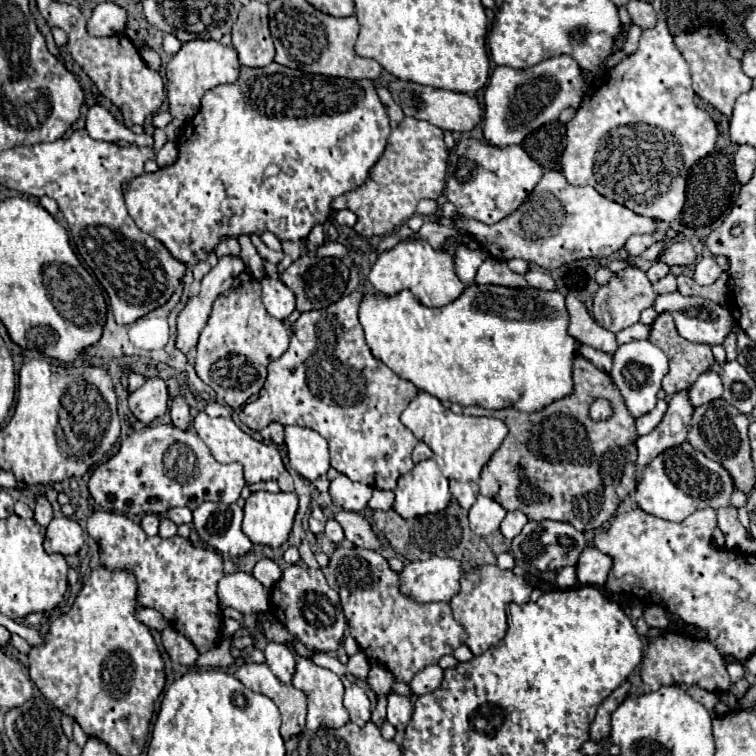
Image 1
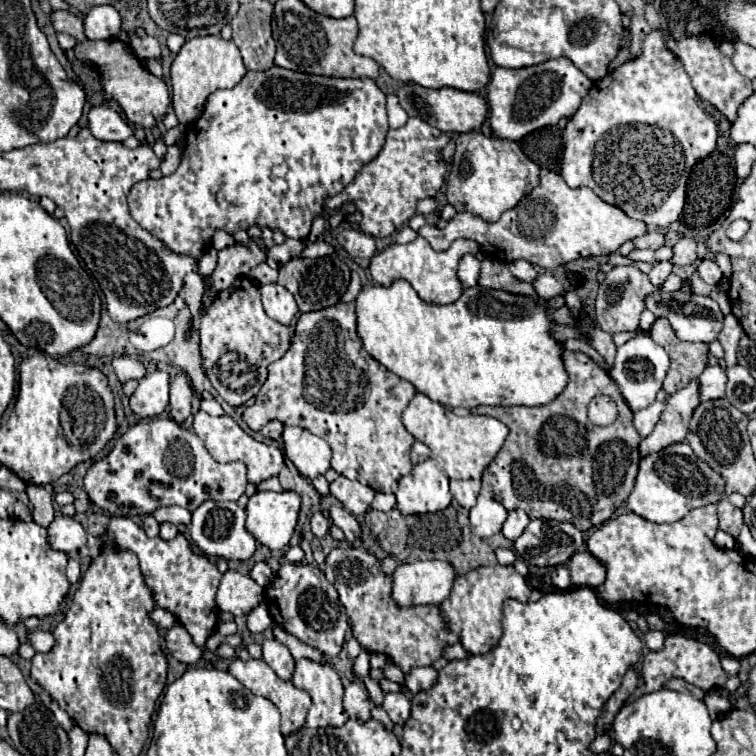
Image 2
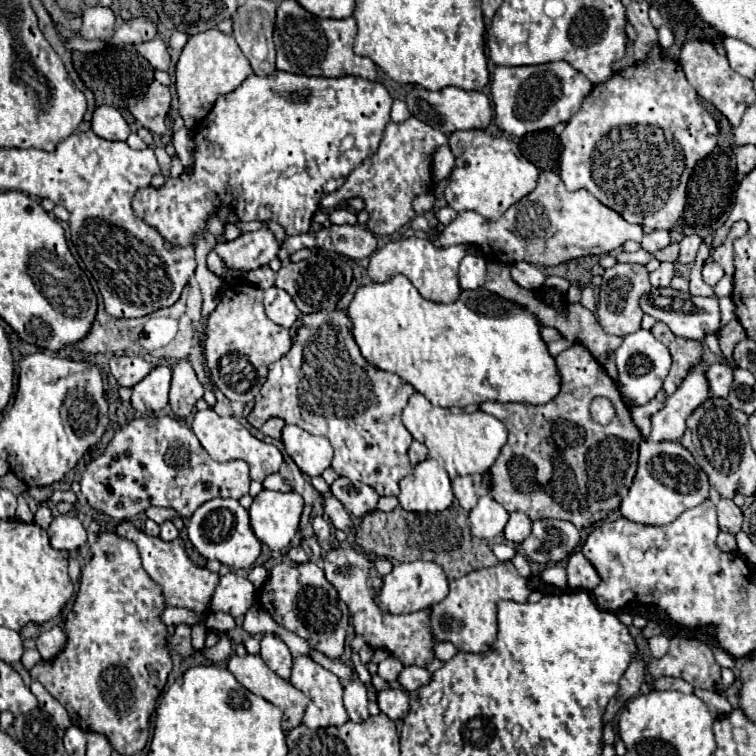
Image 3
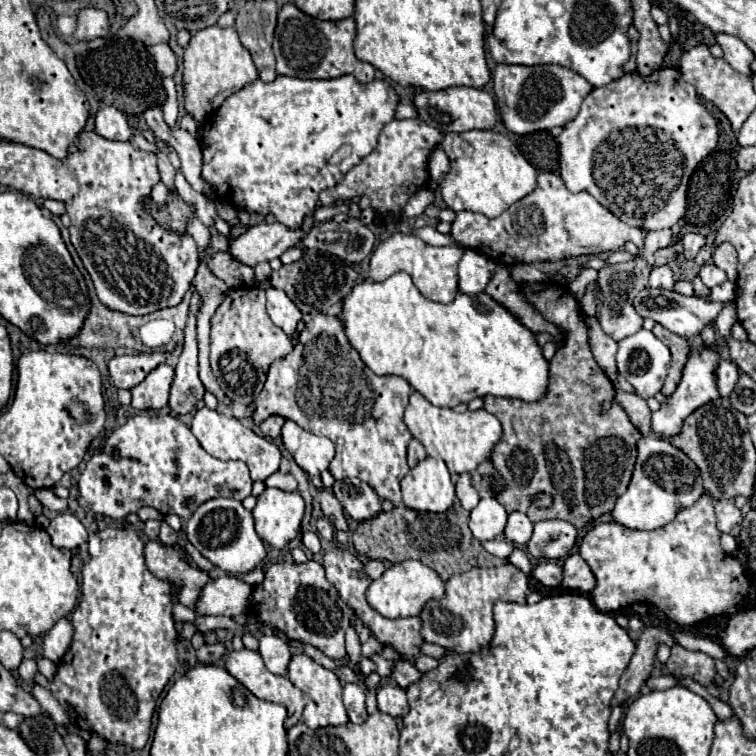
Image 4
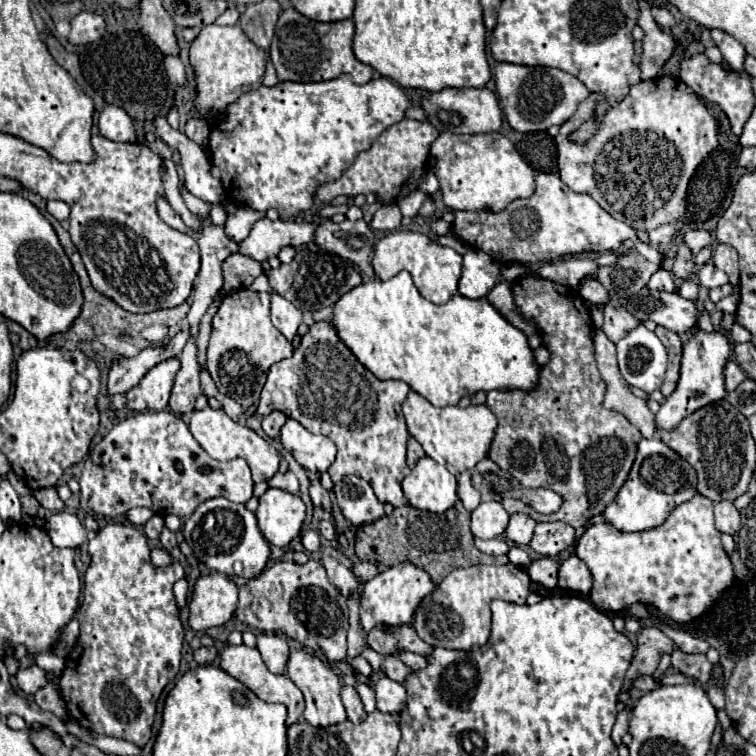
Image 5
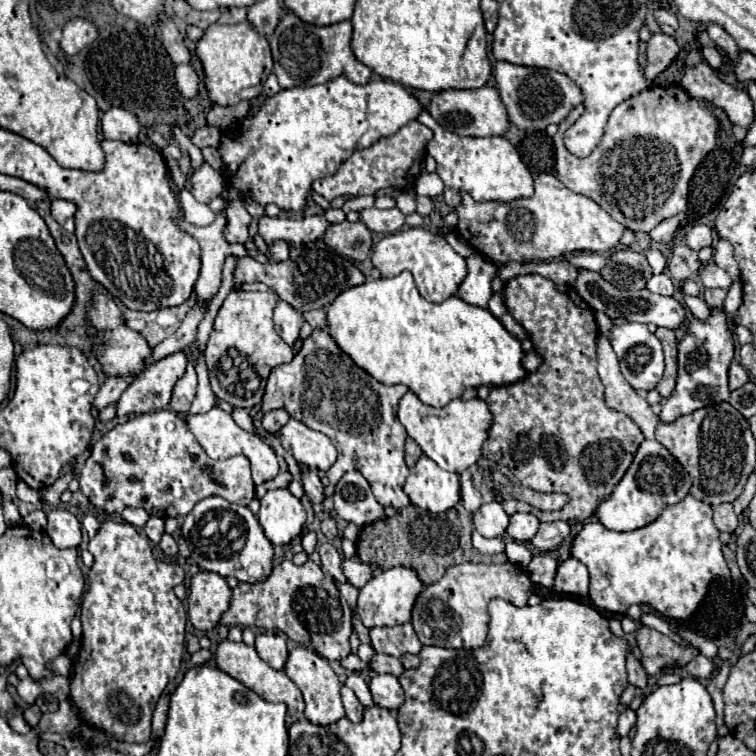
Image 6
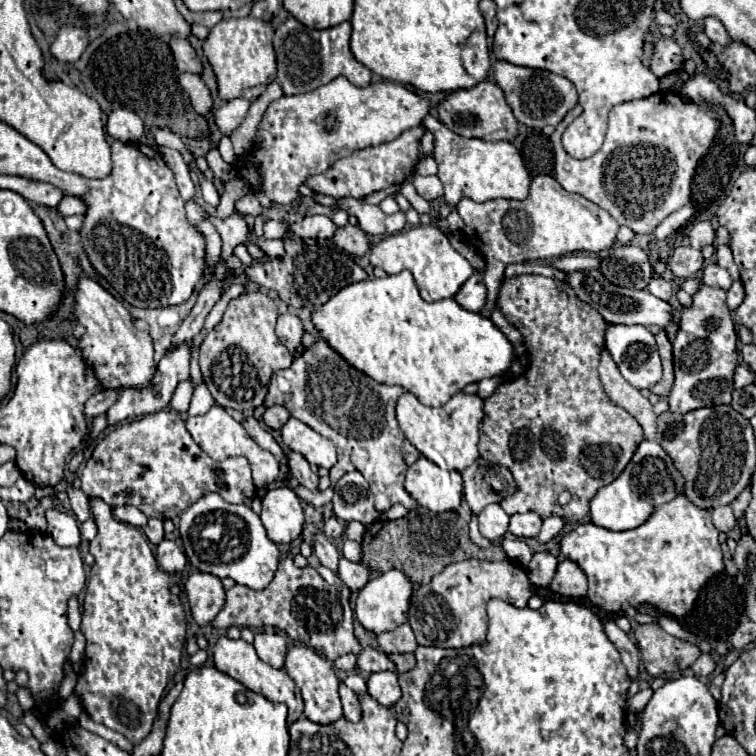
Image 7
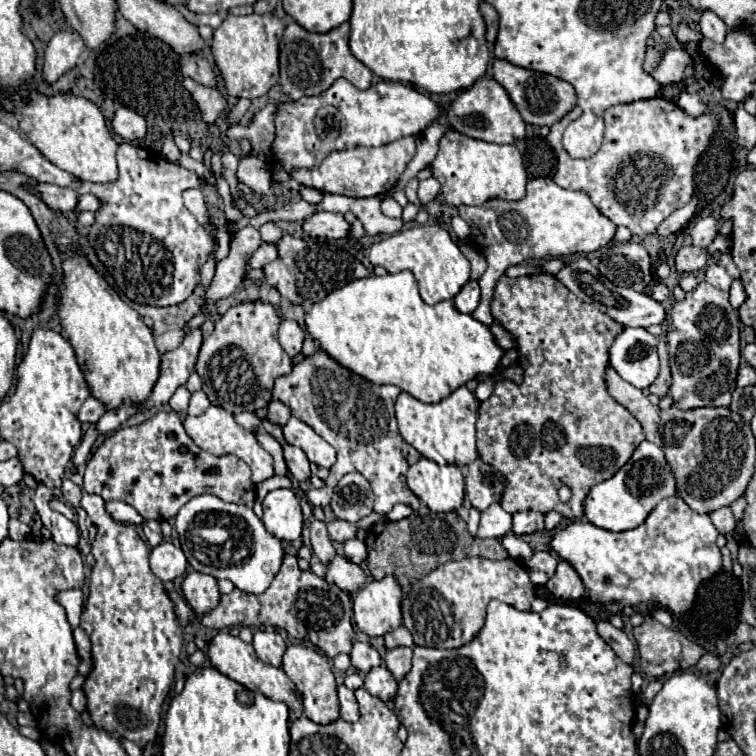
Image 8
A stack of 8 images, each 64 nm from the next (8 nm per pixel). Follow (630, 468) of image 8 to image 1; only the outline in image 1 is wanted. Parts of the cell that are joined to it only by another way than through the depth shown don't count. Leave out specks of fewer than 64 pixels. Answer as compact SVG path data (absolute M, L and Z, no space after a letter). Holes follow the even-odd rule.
M682 442L680 446L664 450L644 468L644 474L634 490L634 502L650 516L668 522L682 522L694 510L718 510L722 506L728 506L732 490L732 478L728 476L728 472L724 472L724 468L720 468L720 464L708 460L702 452L696 452L688 442Z

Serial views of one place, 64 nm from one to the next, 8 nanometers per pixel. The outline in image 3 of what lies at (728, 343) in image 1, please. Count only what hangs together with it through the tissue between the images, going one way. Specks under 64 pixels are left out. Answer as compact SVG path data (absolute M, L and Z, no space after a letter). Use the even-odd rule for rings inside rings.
M732 320L732 322L730 322L730 324L720 332L718 338L720 338L720 348L722 348L724 356L728 358L730 364L734 364L734 360L732 360L732 348L734 348L734 344L738 344L740 340L746 338L744 328L740 326L738 320Z

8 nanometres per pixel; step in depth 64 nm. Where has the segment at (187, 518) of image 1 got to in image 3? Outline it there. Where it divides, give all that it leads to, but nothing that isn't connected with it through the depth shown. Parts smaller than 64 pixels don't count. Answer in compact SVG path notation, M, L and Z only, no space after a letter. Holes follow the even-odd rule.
M152 506L152 508L146 510L146 518L154 520L156 524L162 524L164 520L172 520L174 516L178 516L178 514L172 512L172 510L168 510L168 508L156 508L156 506Z

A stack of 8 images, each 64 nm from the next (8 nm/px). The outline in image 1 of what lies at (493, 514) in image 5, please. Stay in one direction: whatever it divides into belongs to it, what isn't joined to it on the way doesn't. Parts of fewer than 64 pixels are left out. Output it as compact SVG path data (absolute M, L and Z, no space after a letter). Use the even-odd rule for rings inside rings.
M478 496L476 504L470 508L470 528L478 536L488 536L496 532L506 516L506 510L492 498Z

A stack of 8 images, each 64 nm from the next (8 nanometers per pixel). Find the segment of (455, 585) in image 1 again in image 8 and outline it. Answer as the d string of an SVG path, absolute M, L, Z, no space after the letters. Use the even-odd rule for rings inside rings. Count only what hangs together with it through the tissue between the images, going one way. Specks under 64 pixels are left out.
M392 576L360 588L354 596L354 622L358 630L370 638L396 630L402 624L400 600L402 590Z

